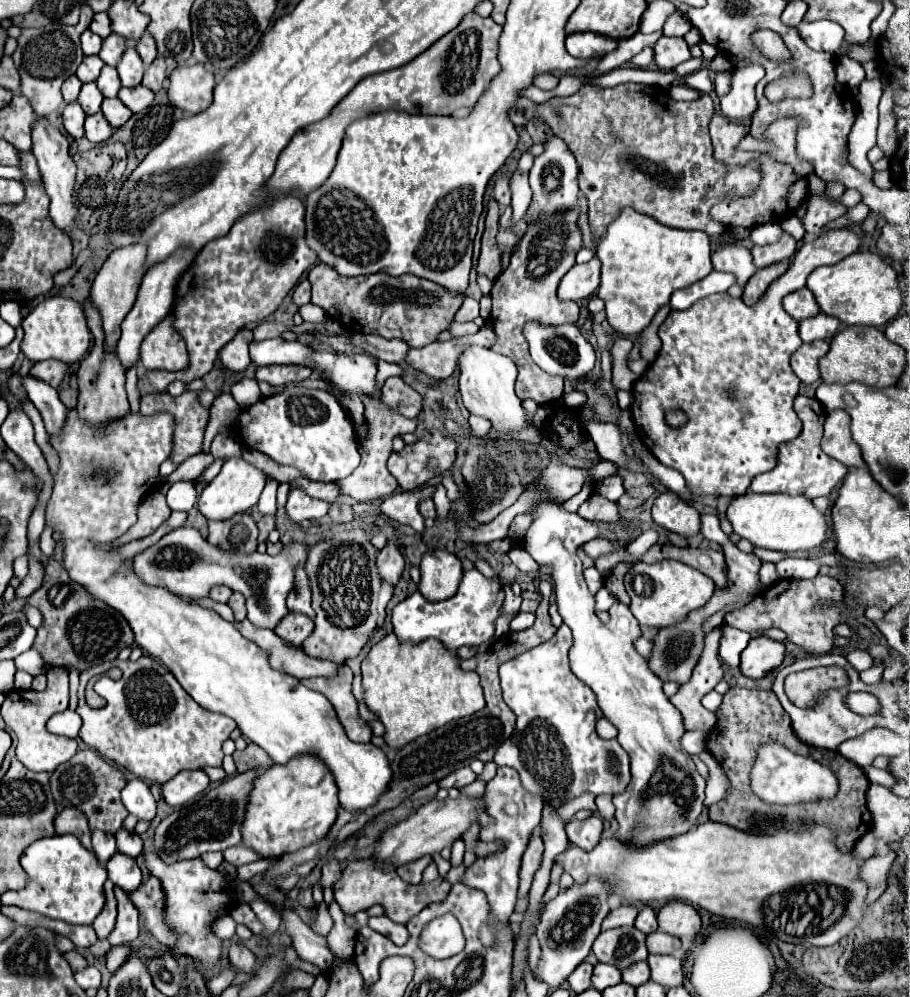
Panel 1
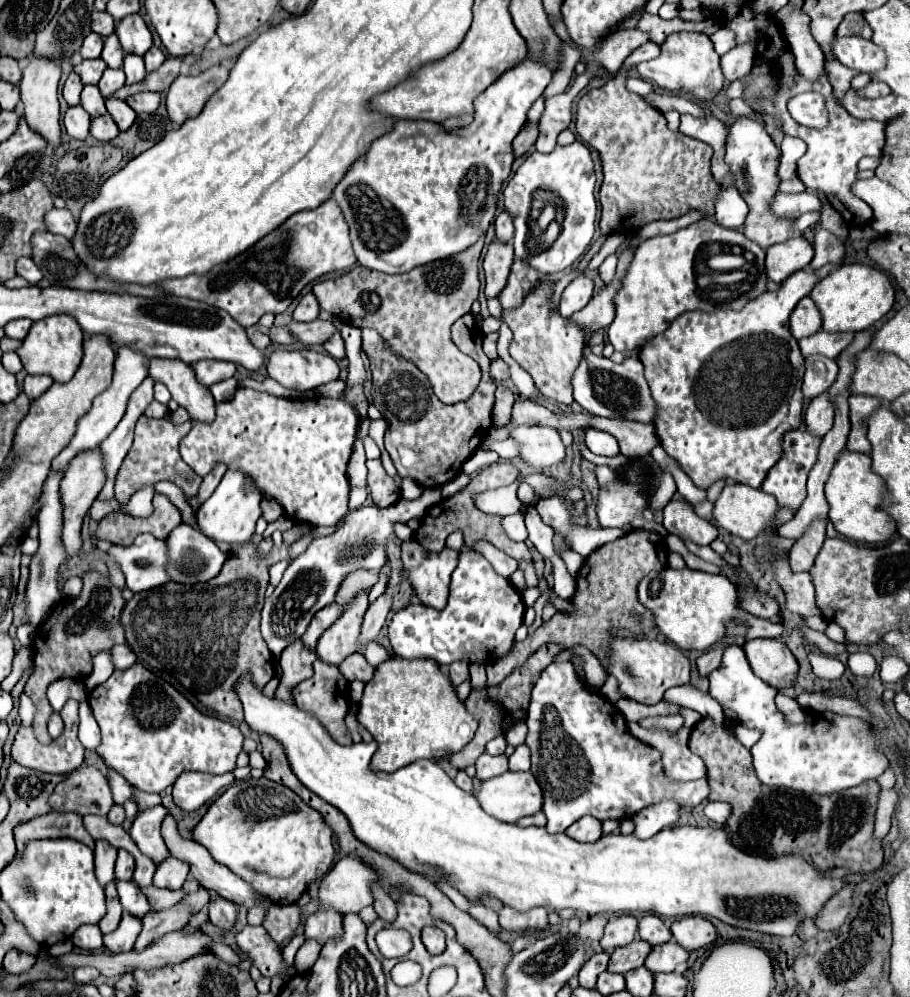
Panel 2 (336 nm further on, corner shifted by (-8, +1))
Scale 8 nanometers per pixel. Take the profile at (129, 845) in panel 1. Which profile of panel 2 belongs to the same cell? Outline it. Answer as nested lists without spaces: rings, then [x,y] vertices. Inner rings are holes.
[[[124,849],[118,851],[118,859],[116,859],[116,881],[130,881],[132,873],[134,873],[134,859],[130,853],[124,853]]]

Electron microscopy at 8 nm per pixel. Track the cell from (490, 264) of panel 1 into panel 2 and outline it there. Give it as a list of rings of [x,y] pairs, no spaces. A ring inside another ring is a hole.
[[[492,241],[488,253],[484,257],[484,273],[486,273],[486,297],[498,297],[500,291],[506,287],[510,267],[514,263],[514,249],[512,243],[504,245],[500,241]]]

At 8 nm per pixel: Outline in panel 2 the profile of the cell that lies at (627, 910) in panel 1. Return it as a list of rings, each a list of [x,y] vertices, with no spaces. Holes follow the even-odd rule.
[[[634,915],[612,917],[604,929],[604,937],[600,939],[602,949],[606,953],[612,953],[612,949],[628,945],[636,937],[636,927],[638,927],[638,919]]]

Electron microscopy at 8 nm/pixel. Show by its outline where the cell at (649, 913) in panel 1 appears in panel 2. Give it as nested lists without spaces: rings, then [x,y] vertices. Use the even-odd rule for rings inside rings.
[[[644,915],[638,923],[638,935],[642,941],[650,945],[660,945],[672,939],[670,929],[664,925],[664,921],[658,915]]]

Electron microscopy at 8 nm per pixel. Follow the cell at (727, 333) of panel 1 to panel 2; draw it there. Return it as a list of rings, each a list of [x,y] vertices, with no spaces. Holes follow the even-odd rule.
[[[802,269],[788,277],[788,281],[782,281],[780,289],[766,291],[748,301],[742,311],[720,309],[714,313],[684,313],[666,329],[666,333],[656,335],[640,349],[638,359],[644,365],[646,381],[660,409],[654,421],[656,435],[660,437],[664,451],[678,459],[680,467],[698,487],[706,489],[722,477],[754,489],[760,487],[766,473],[782,455],[782,435],[802,423],[804,397],[800,387],[804,357],[798,341],[790,333],[788,319],[798,301],[806,297],[816,283],[816,275],[812,275],[810,269]]]

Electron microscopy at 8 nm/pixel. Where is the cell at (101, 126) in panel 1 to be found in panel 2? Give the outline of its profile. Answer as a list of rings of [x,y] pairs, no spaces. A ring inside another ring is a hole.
[[[106,113],[106,115],[100,115],[96,119],[92,119],[92,125],[90,125],[90,135],[100,141],[100,143],[108,143],[112,141],[116,135],[118,135],[118,125],[114,123],[114,119]]]

